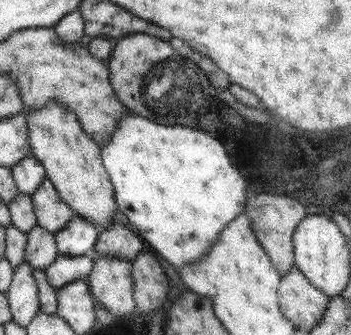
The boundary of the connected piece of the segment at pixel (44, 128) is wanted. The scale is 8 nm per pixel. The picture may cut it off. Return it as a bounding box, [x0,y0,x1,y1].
[24,101,115,232]

